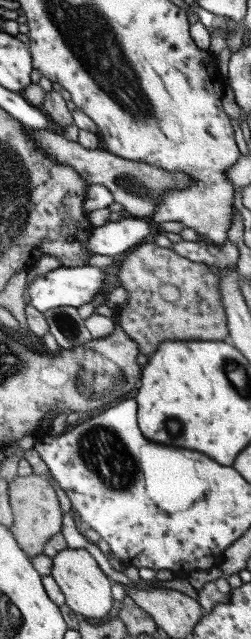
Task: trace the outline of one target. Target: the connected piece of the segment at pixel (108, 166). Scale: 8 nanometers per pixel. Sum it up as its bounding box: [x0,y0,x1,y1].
[29,130,197,218]

